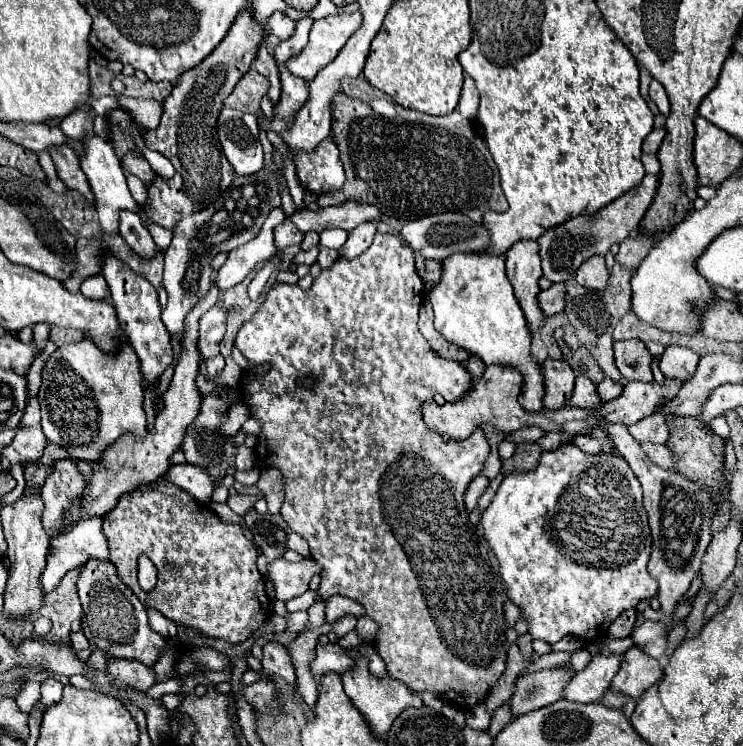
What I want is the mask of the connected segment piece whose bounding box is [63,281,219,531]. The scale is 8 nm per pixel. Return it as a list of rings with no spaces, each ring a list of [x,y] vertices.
[[[213,281],[209,291],[205,293],[205,297],[189,311],[189,315],[185,317],[185,333],[183,333],[183,341],[181,341],[181,355],[179,361],[175,365],[175,375],[171,379],[169,389],[163,393],[159,409],[155,411],[155,421],[153,427],[147,429],[145,437],[137,437],[133,433],[125,433],[117,439],[117,443],[113,443],[109,449],[103,451],[103,455],[93,461],[93,469],[89,473],[89,481],[83,489],[83,495],[79,495],[77,499],[73,499],[71,507],[65,513],[65,529],[71,529],[73,525],[77,525],[83,519],[91,519],[91,517],[105,517],[117,503],[117,499],[123,493],[135,491],[141,485],[149,485],[153,481],[157,481],[161,475],[165,475],[171,467],[171,455],[175,451],[181,449],[183,439],[185,439],[185,431],[187,427],[193,423],[193,419],[197,419],[199,409],[201,409],[201,393],[199,387],[195,383],[197,373],[199,373],[199,353],[197,353],[197,337],[199,337],[199,319],[219,301],[219,287]]]

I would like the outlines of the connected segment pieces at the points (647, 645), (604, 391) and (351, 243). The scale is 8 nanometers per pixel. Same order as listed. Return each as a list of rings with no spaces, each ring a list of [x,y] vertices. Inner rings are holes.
[[[645,621],[643,625],[633,627],[629,637],[633,639],[635,647],[639,647],[647,655],[659,659],[665,653],[665,635],[667,635],[667,631],[661,631],[661,623]]]
[[[605,377],[599,385],[597,385],[597,393],[601,395],[601,401],[609,401],[609,399],[615,399],[617,395],[621,395],[623,391],[623,383],[621,381],[613,381],[609,377]]]
[[[361,223],[353,231],[349,231],[349,239],[345,245],[339,249],[339,255],[345,259],[355,259],[359,257],[373,241],[375,237],[375,223]]]

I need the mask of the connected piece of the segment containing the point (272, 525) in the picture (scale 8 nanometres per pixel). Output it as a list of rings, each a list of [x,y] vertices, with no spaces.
[[[249,509],[245,515],[245,527],[253,533],[255,545],[261,549],[265,559],[271,563],[279,559],[287,549],[297,551],[301,557],[309,557],[309,547],[305,539],[295,535],[287,523],[281,519],[281,515],[259,515],[255,509]]]

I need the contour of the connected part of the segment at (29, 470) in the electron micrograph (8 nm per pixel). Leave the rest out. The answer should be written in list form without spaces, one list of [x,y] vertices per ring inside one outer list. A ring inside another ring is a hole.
[[[29,465],[25,467],[25,477],[27,477],[27,485],[29,487],[41,487],[47,479],[47,473],[49,473],[49,467],[43,467],[43,465]]]

